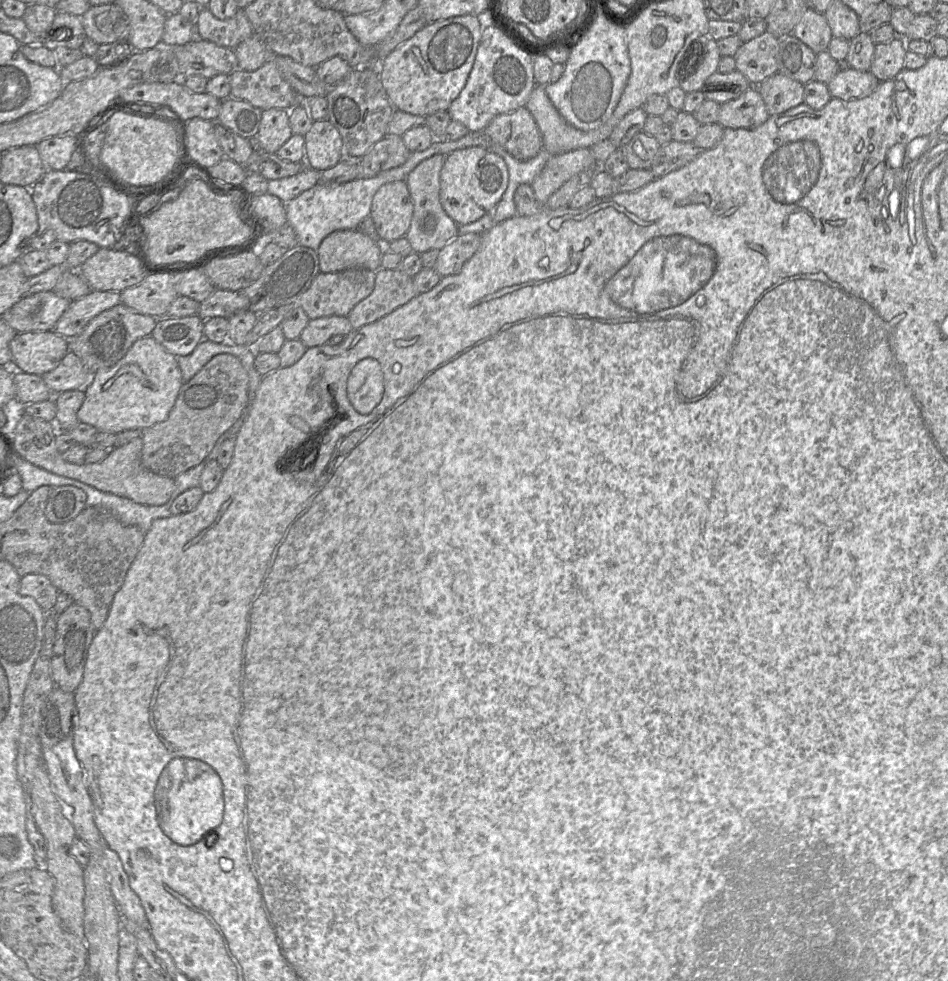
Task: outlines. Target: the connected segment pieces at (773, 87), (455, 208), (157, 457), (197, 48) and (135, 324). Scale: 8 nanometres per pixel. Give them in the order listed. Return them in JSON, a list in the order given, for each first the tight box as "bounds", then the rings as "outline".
[{"bounds":[756,73,804,115],"outline":[[[775,73],[756,87],[770,115],[780,114],[804,103],[804,84]]]},{"bounds":[440,147,508,225],"outline":[[[468,147],[446,155],[440,172],[440,202],[444,211],[458,225],[472,223],[491,213],[508,186],[508,169],[504,160],[483,147]]]},{"bounds":[142,353,248,478],"outline":[[[222,353],[211,358],[192,379],[183,383],[168,418],[150,428],[143,429],[142,465],[155,474],[175,478],[201,463],[212,451],[218,438],[239,419],[248,407],[248,385],[248,373],[238,357]]]},{"bounds":[174,38,238,79],"outline":[[[195,38],[174,47],[179,64],[179,79],[201,75],[210,79],[219,74],[229,75],[238,69],[234,49],[219,46],[211,41]]]},{"bounds":[69,303,158,375],"outline":[[[120,303],[108,310],[103,311],[95,318],[93,318],[79,335],[74,338],[69,338],[69,352],[76,354],[81,359],[86,369],[92,375],[101,368],[115,365],[126,355],[130,347],[138,339],[151,336],[157,321],[158,318],[141,314]]]}]

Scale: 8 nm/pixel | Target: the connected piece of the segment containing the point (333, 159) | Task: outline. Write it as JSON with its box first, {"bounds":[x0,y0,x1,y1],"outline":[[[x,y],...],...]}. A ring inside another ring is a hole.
{"bounds":[304,119,347,171],"outline":[[[328,119],[314,120],[304,138],[307,167],[323,171],[347,157],[341,134]]]}

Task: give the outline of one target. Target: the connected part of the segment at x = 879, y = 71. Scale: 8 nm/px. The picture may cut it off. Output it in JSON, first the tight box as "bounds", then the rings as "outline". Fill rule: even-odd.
{"bounds":[869,37,907,82],"outline":[[[901,37],[875,44],[869,71],[880,82],[893,78],[904,68],[907,51],[906,41]]]}

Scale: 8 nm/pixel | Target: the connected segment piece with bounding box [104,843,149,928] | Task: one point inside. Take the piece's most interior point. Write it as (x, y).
(129, 904)

